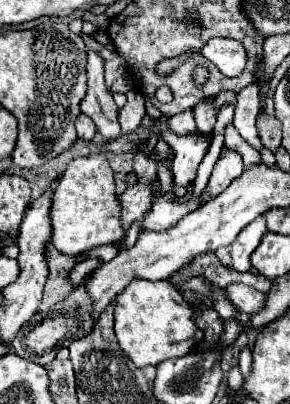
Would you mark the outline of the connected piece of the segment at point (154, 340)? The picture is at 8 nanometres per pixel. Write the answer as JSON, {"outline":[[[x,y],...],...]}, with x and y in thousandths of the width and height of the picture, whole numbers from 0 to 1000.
{"outline":[[[455,691],[455,700],[441,700],[441,710],[400,735],[393,790],[407,854],[469,908],[545,903],[572,889],[628,884],[703,834],[662,795],[662,760],[586,696]]]}

